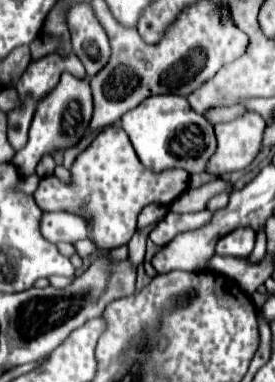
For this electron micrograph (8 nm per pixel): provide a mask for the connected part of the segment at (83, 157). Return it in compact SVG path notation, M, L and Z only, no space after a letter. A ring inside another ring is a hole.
M121 125L103 131L81 155L77 155L69 173L69 183L63 183L57 177L41 179L33 197L41 211L69 211L87 221L91 229L89 239L99 251L127 244L137 229L137 215L145 205L163 203L167 207L189 187L189 175L183 169L165 169L165 173L145 169Z

